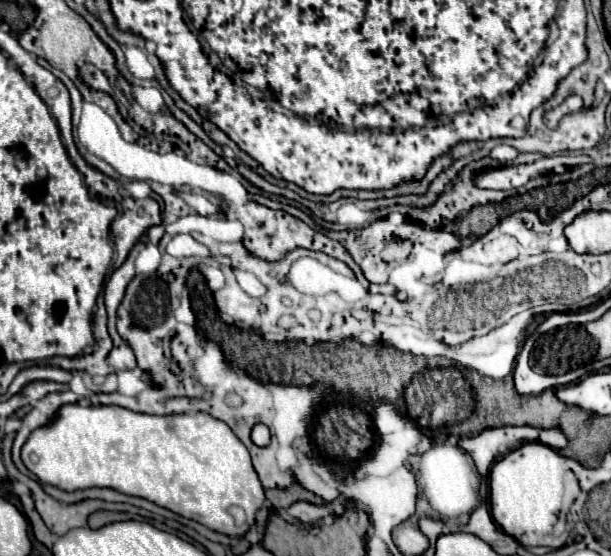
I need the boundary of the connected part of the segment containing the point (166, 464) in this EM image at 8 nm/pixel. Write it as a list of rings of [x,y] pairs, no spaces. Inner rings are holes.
[[[65,404],[61,410],[59,410],[59,416],[53,424],[49,426],[43,426],[43,428],[37,428],[31,432],[29,440],[25,442],[23,450],[21,450],[21,458],[25,462],[25,466],[39,476],[41,482],[47,482],[47,484],[53,484],[57,488],[63,488],[63,490],[81,490],[81,488],[93,488],[93,486],[99,486],[99,488],[115,488],[123,494],[131,494],[131,496],[139,496],[139,498],[145,498],[149,502],[155,502],[157,506],[163,506],[175,514],[181,514],[185,518],[191,518],[219,534],[225,534],[229,538],[235,538],[235,536],[243,536],[253,524],[255,524],[255,512],[265,504],[265,490],[261,486],[261,480],[257,476],[257,472],[253,470],[253,464],[251,464],[251,456],[249,456],[249,450],[243,446],[241,440],[237,440],[237,436],[233,434],[233,430],[221,422],[221,420],[215,420],[213,416],[205,414],[205,412],[193,412],[193,414],[171,414],[171,416],[149,416],[149,414],[139,414],[139,412],[131,412],[123,406],[79,406],[79,404]],[[239,508],[241,512],[245,512],[245,520],[243,522],[237,522],[233,518],[233,510]]]

